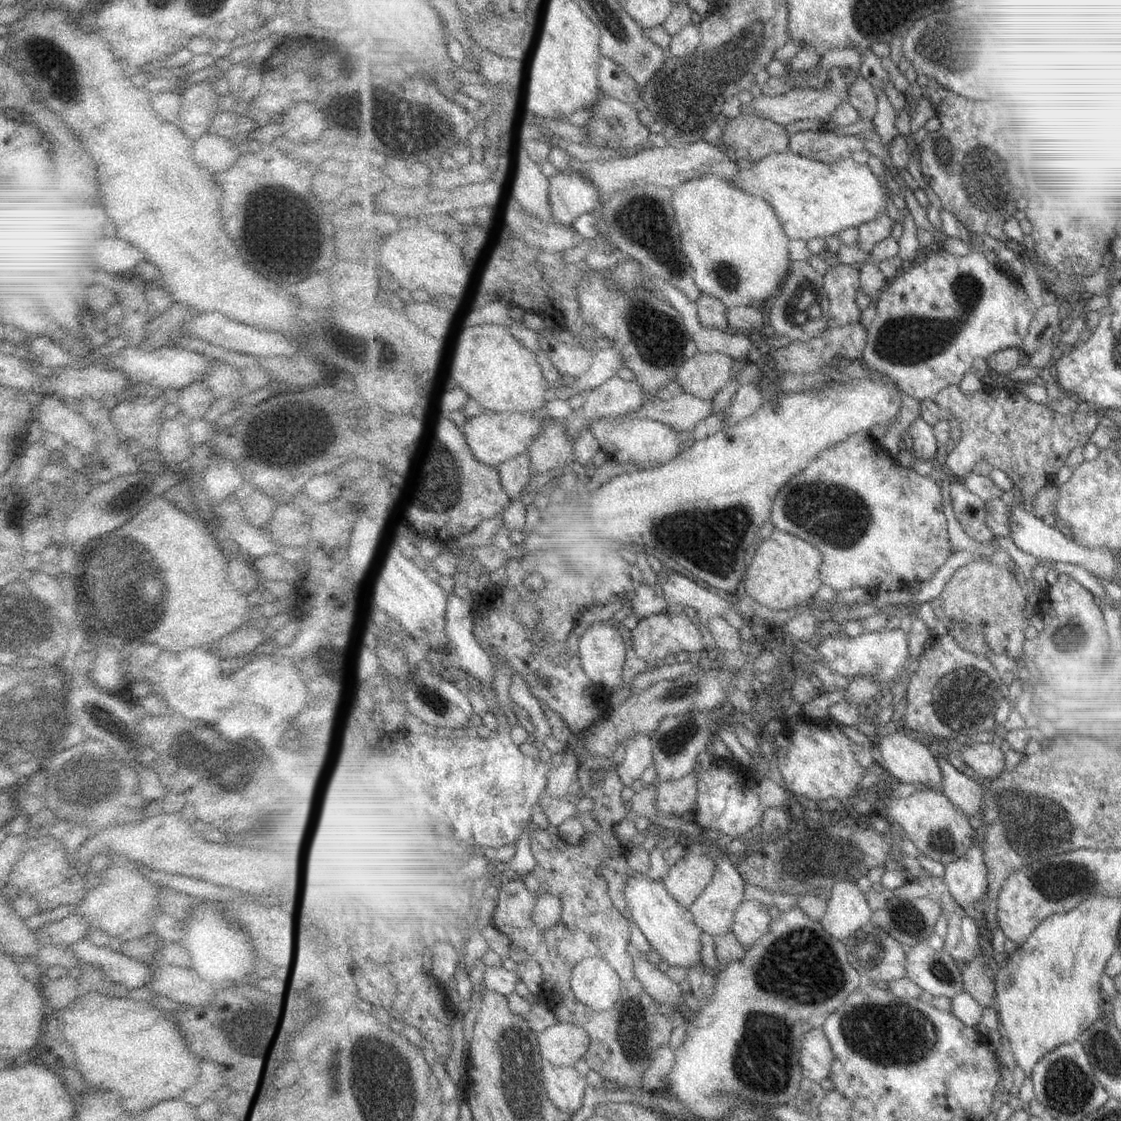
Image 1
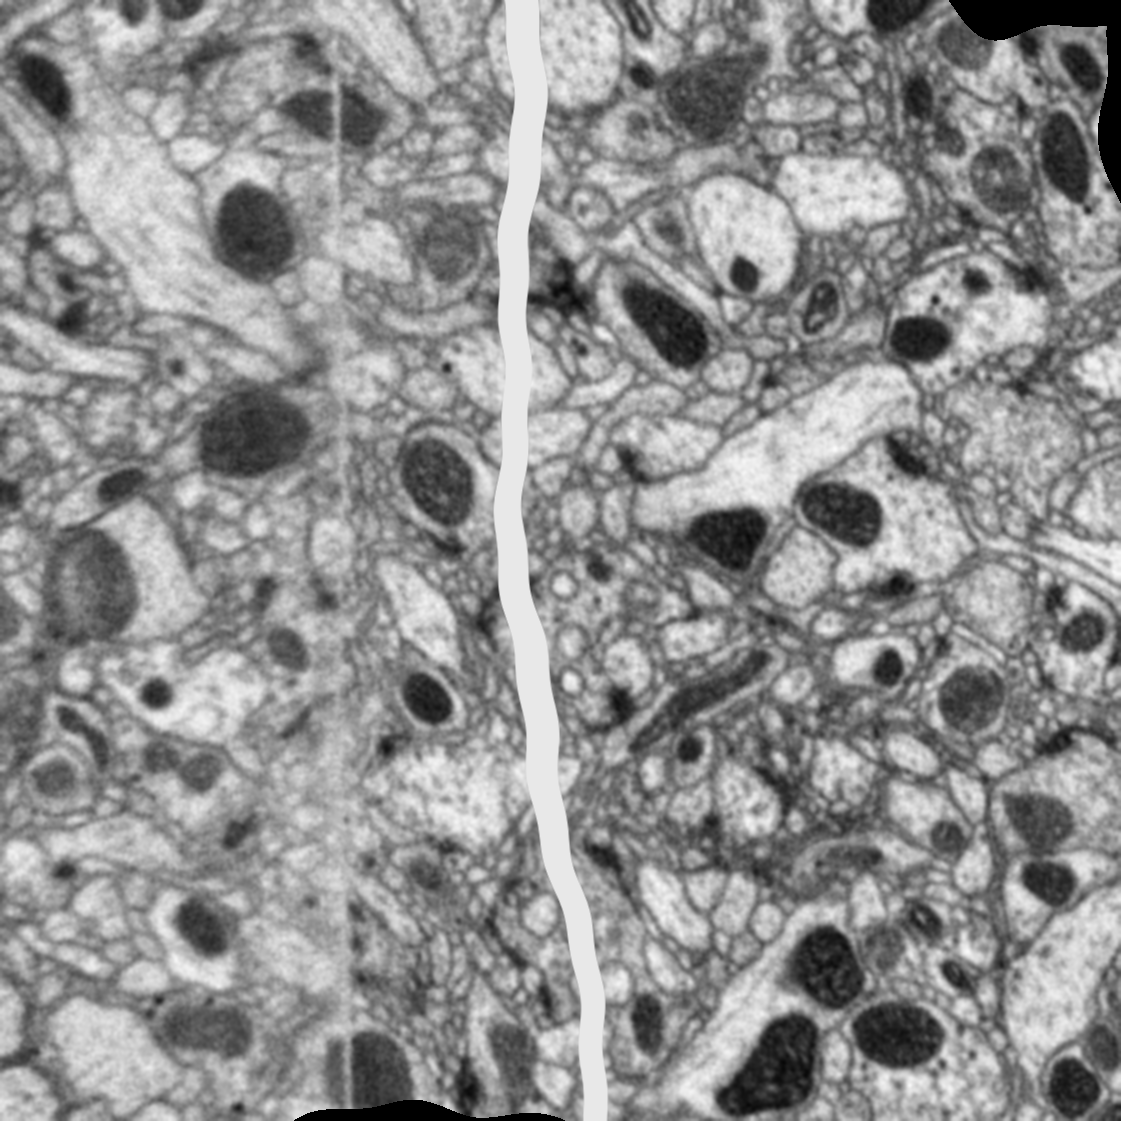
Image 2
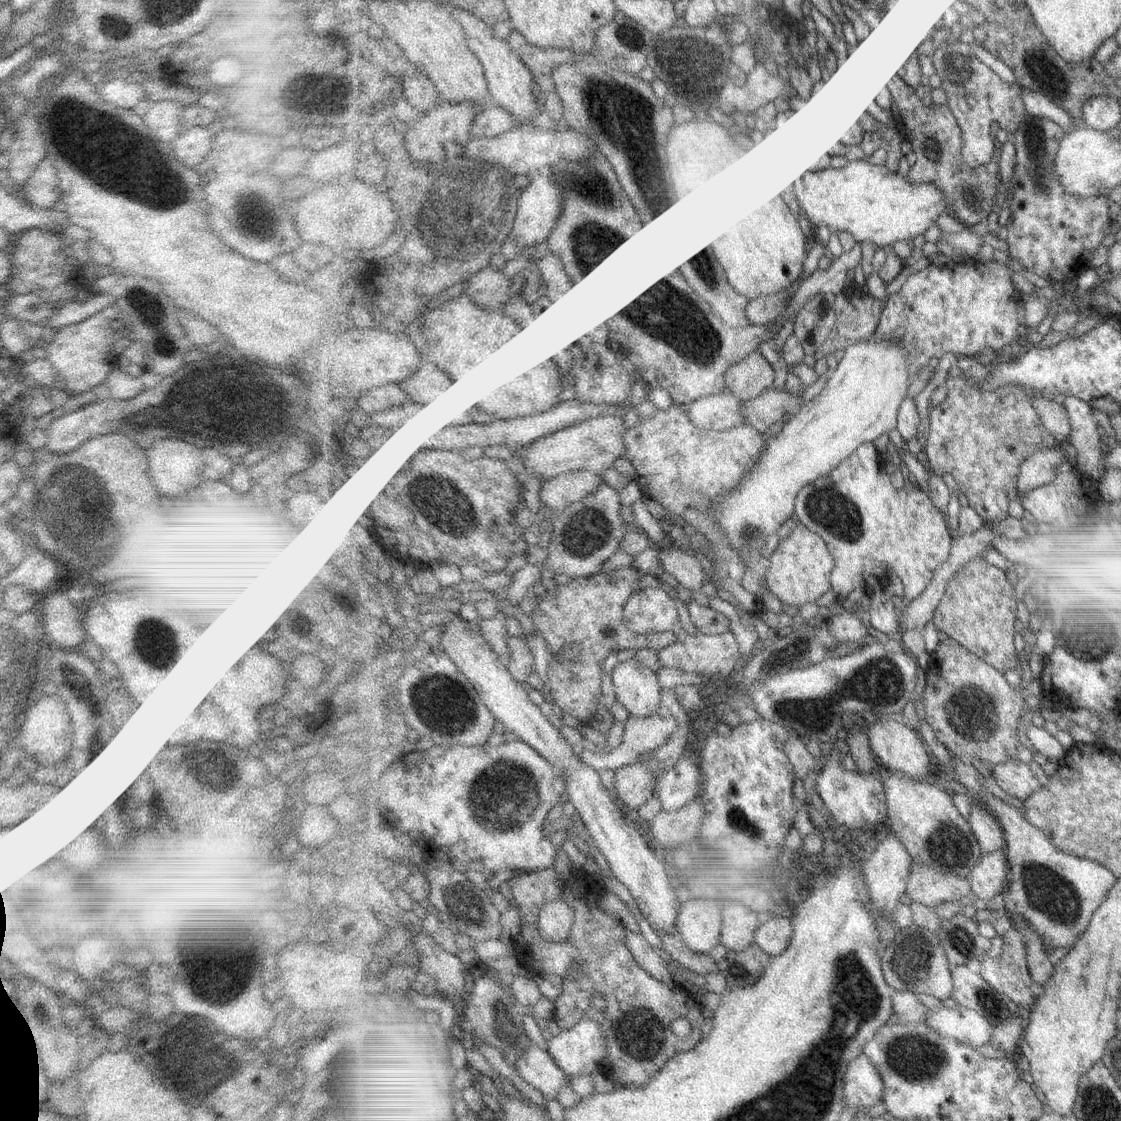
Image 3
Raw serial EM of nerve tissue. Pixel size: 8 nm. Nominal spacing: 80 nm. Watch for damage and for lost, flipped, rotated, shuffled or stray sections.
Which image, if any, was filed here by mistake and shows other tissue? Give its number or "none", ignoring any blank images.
none

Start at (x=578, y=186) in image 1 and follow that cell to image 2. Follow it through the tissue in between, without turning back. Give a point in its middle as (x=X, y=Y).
(x=593, y=211)

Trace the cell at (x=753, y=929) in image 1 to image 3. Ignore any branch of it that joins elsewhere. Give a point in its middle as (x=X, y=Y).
(x=776, y=935)

